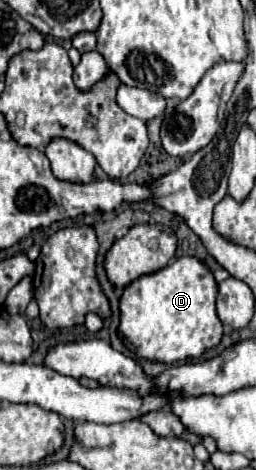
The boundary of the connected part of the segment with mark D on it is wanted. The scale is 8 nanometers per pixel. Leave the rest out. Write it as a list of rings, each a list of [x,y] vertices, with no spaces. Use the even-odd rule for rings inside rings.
[[[181,256],[173,264],[165,266],[155,274],[145,274],[131,282],[121,296],[119,302],[119,334],[135,348],[139,358],[163,364],[183,362],[187,358],[199,358],[207,350],[215,348],[221,342],[223,326],[215,312],[215,298],[217,298],[217,282],[211,270],[193,256]]]

